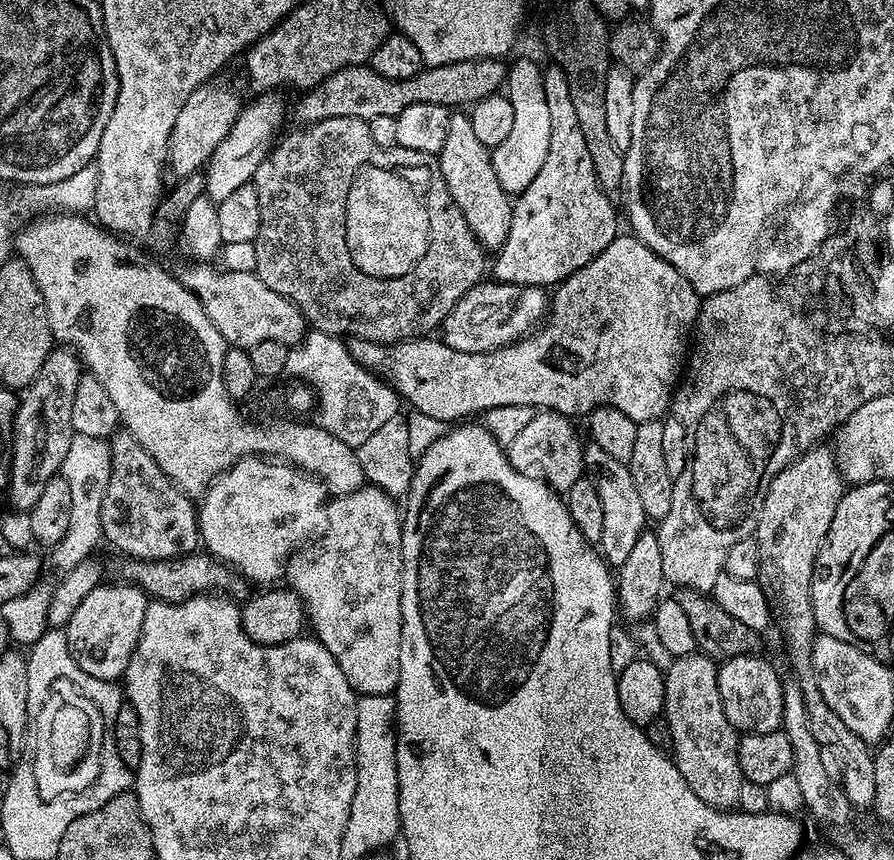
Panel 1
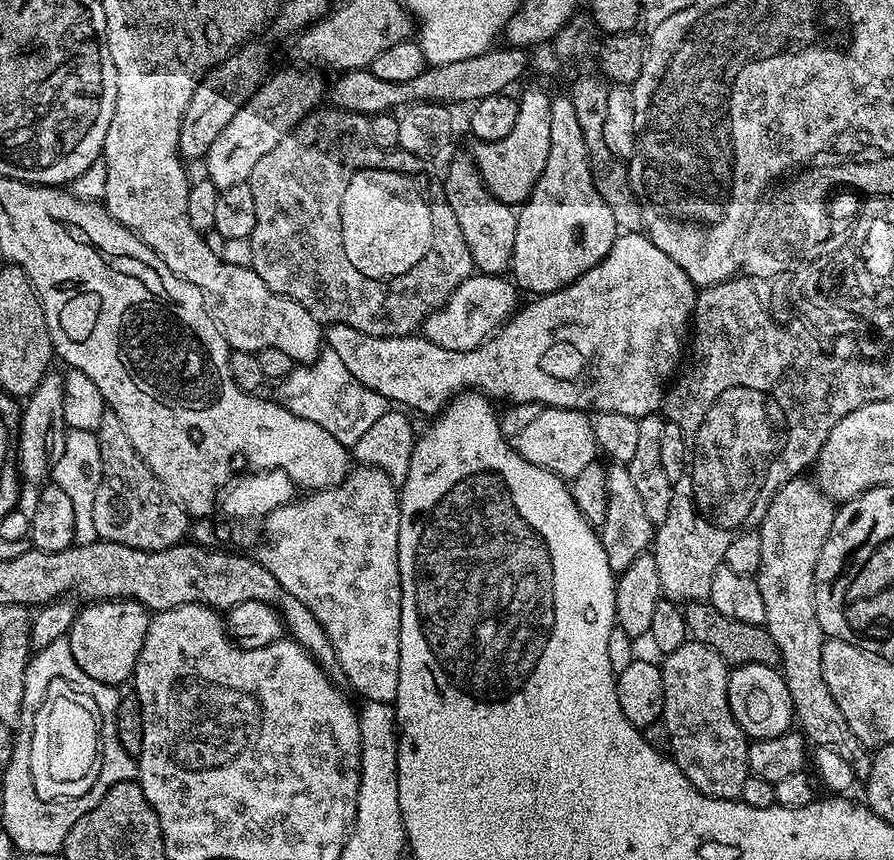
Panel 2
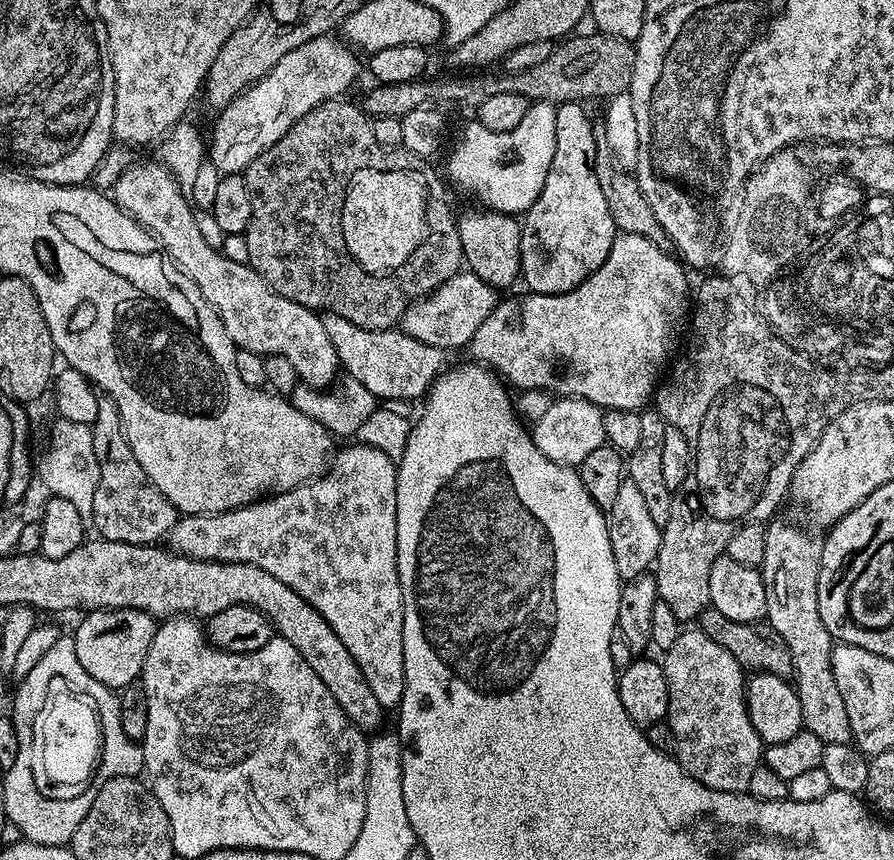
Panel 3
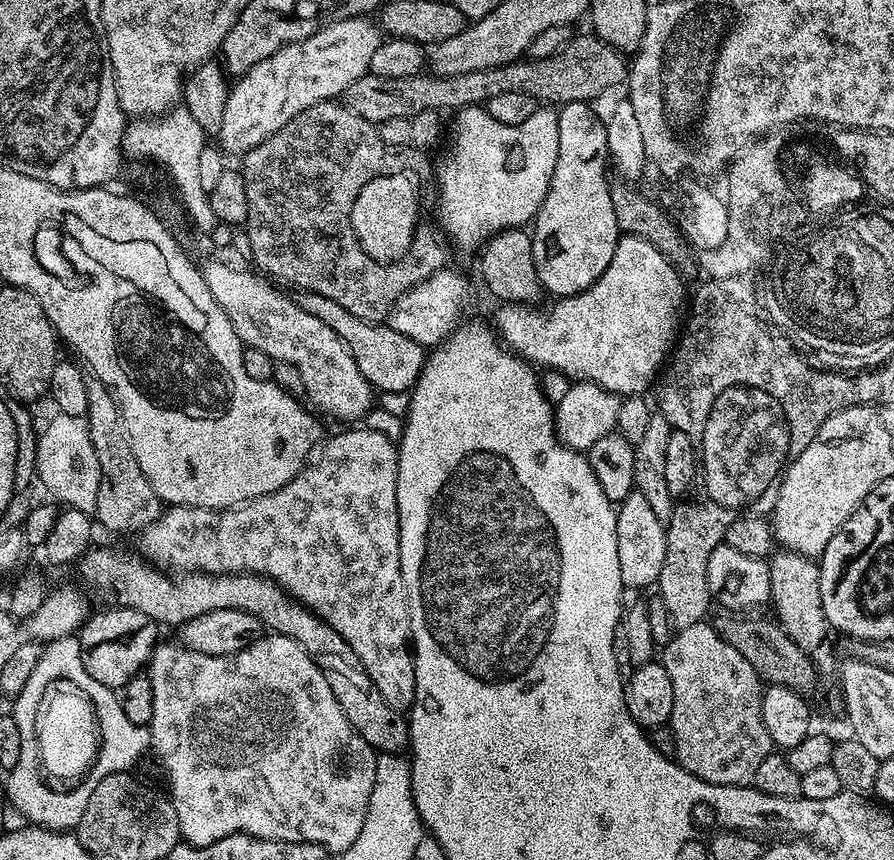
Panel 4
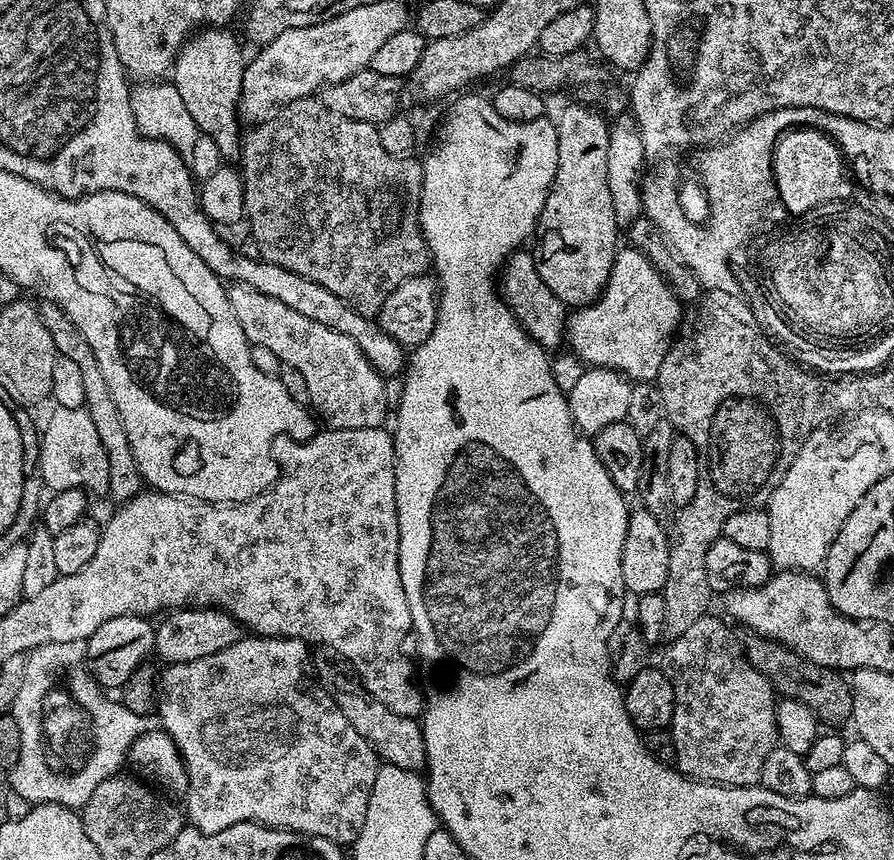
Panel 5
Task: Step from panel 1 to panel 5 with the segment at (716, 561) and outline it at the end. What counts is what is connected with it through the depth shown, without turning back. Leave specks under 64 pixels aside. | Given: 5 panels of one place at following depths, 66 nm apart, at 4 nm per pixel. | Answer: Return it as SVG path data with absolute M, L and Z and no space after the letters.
M700 484L694 499L671 517L672 528L670 524L668 532L670 570L666 573L666 586L662 593L666 602L664 636L669 641L677 640L688 627L698 622L700 616L709 611L708 599L713 599L714 593L704 573L706 550L714 541L721 539L726 518L735 512L733 500L724 500L724 496L716 496L715 490Z

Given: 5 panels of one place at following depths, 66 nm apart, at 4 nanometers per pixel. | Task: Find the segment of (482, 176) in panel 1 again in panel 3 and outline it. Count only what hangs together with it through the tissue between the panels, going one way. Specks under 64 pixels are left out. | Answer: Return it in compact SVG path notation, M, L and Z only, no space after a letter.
M479 210L480 212L459 213L456 225L458 234L462 242L462 254L464 255L464 264L467 271L472 272L482 282L489 284L491 288L503 290L511 286L515 280L521 279L520 274L520 239L522 230L520 229L521 221L515 215L507 212L494 212L491 210Z

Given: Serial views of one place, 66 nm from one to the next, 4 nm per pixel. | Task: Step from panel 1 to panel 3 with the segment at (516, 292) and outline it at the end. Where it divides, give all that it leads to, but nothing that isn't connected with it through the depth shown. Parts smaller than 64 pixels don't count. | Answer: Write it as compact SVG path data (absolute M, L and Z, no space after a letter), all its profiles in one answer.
M461 270L454 278L450 278L442 286L438 286L424 299L416 301L404 312L399 327L410 338L418 338L431 348L460 348L477 339L482 322L490 318L498 303L497 289L491 288L482 278L472 272Z

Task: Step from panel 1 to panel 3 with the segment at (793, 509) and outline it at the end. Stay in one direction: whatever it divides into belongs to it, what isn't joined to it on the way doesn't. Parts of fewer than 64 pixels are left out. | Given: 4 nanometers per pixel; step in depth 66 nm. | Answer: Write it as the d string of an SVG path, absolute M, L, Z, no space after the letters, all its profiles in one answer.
M788 520L767 521L766 554L760 563L760 577L766 586L766 623L786 642L790 650L794 687L802 704L802 718L807 731L818 734L823 744L853 743L846 702L834 682L832 649L834 641L818 614L818 570L822 558L822 540L811 536L807 527L799 528Z

